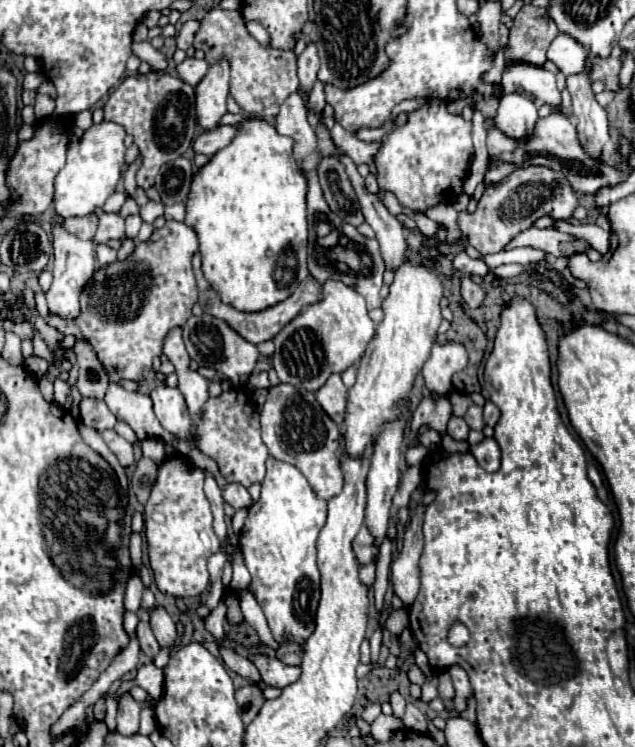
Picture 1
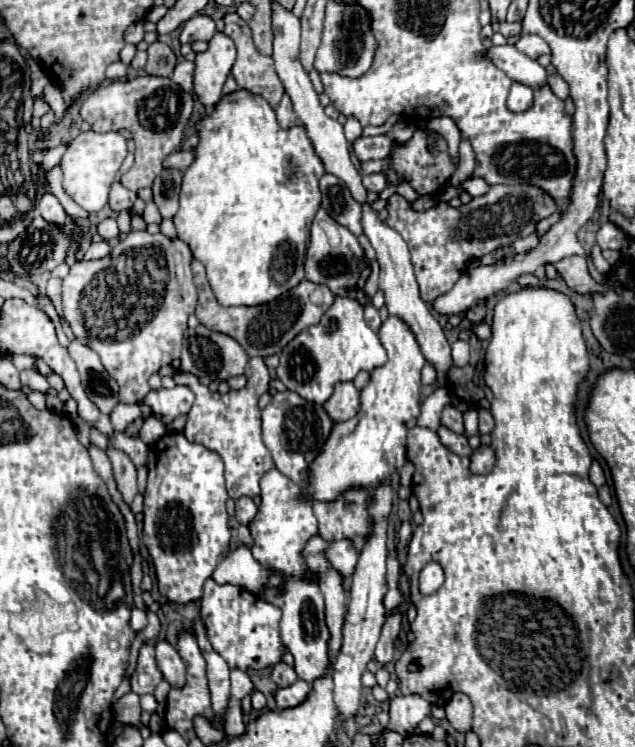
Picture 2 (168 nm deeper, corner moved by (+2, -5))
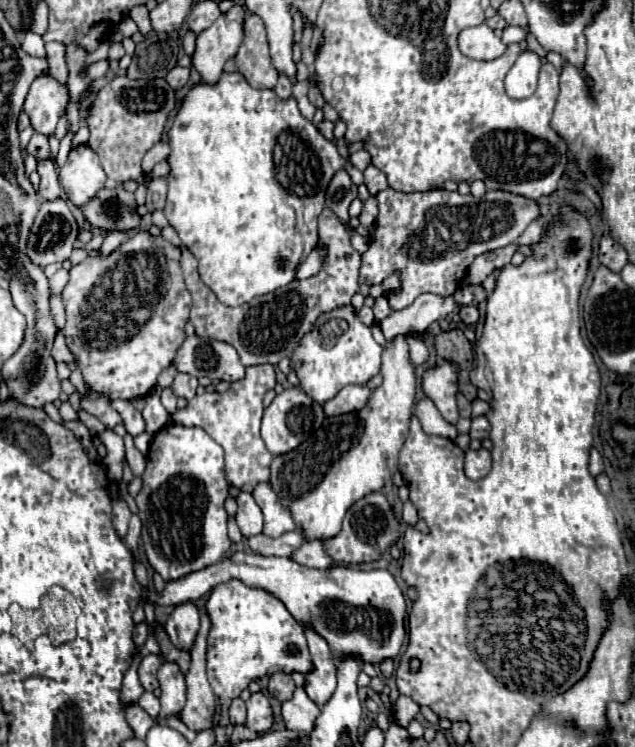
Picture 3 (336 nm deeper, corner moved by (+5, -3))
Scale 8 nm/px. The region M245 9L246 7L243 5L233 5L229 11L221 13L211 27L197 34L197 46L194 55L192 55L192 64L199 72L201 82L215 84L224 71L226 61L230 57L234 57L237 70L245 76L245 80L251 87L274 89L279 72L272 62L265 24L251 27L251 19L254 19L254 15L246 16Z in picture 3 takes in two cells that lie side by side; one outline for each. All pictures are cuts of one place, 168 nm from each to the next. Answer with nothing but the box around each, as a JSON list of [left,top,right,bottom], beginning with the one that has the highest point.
[[192,5,246,84],[234,14,279,89]]

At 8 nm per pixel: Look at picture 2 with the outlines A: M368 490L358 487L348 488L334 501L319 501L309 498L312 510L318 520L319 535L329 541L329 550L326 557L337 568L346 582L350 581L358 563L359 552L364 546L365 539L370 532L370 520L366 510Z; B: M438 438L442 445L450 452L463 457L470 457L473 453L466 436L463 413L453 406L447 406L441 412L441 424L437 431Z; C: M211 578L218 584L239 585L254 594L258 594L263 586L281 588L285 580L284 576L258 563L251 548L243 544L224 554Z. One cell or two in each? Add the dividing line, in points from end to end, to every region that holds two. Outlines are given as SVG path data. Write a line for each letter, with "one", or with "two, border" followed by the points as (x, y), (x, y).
A: two, border (330, 542), (342, 537), (349, 538), (358, 552)
B: two, border (441, 424), (457, 434), (464, 435)
C: one

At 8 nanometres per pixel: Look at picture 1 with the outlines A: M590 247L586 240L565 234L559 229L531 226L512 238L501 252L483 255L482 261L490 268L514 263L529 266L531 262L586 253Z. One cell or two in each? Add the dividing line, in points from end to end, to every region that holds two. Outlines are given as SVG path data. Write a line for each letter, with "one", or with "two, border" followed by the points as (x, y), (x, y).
A: two, border (502, 249), (530, 246), (542, 249), (550, 257)

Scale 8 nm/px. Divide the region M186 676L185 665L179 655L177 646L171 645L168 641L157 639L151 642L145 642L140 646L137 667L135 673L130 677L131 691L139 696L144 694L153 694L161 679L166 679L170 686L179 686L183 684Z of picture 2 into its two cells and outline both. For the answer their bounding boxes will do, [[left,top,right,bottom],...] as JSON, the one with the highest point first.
[[154,638,186,686],[130,641,162,696]]

